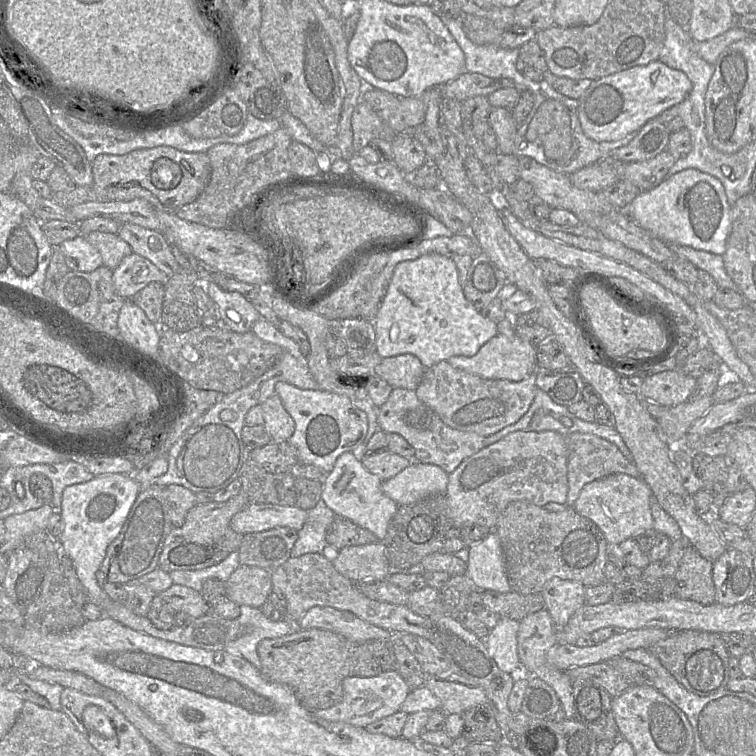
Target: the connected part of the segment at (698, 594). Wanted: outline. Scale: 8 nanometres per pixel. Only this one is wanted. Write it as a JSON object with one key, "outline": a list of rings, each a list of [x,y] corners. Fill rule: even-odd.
{"outline":[[[688,545],[675,573],[676,595],[682,599],[709,605],[715,602],[712,579],[713,562]]]}

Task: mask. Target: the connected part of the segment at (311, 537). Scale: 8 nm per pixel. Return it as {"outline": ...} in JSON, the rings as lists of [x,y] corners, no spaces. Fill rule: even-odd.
{"outline":[[[322,500],[307,512],[306,521],[298,531],[298,538],[291,551],[292,557],[307,553],[322,554],[323,549],[328,545],[326,533],[336,515]]]}

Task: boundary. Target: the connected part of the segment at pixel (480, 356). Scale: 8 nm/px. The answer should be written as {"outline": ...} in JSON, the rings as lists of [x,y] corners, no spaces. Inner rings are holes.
{"outline":[[[497,333],[474,356],[453,356],[444,361],[448,361],[457,369],[488,380],[519,382],[538,370],[536,364],[536,346],[516,334],[507,336]]]}

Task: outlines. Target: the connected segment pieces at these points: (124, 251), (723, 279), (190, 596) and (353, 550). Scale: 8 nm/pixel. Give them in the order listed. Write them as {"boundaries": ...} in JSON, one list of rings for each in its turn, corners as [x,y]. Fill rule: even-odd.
{"boundaries":[[[[92,231],[86,240],[101,254],[103,265],[116,268],[124,257],[133,253],[131,246],[115,233]]],[[[673,242],[665,244],[675,255],[687,259],[694,264],[697,269],[707,272],[719,287],[728,288],[742,294],[741,289],[736,285],[726,271],[723,255],[695,250],[691,247],[682,246]]],[[[172,584],[168,589],[157,594],[175,611],[183,611],[192,618],[198,618],[208,613],[207,602],[200,592],[192,588]]],[[[380,541],[340,549],[333,565],[340,574],[355,583],[385,580],[391,574],[385,546]]]]}

